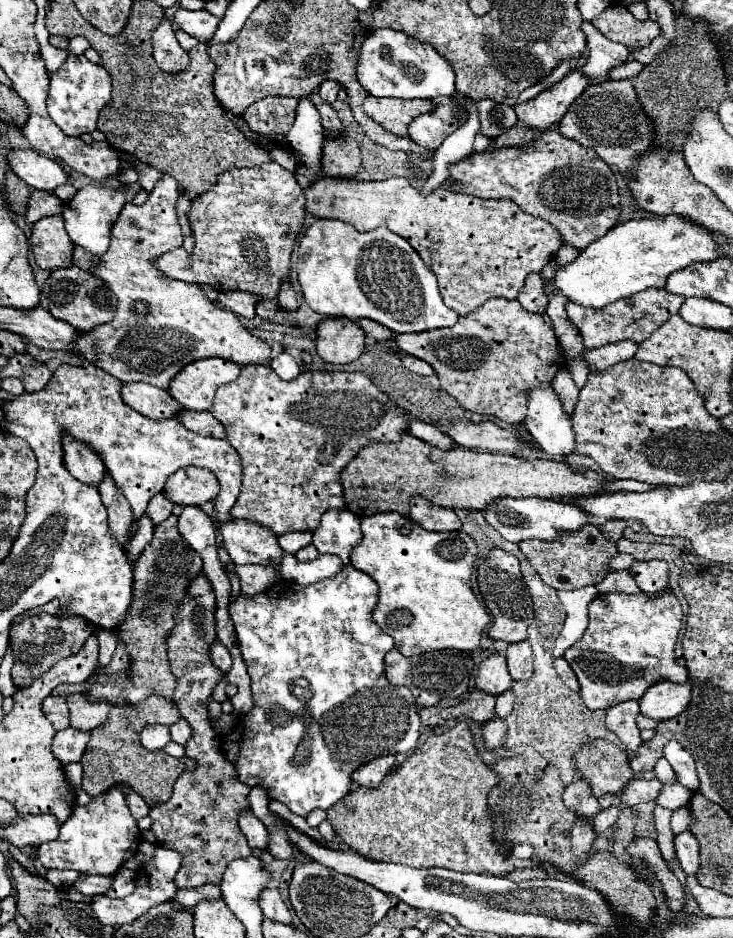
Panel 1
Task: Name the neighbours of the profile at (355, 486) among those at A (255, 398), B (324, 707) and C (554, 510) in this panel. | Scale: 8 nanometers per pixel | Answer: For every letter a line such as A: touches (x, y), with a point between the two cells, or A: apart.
A: touches (356, 455)
B: touches (353, 513)
C: touches (524, 497)

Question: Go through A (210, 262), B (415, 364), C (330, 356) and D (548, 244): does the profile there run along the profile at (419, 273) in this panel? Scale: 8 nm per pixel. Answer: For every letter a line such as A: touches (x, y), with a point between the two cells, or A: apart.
A: touches (298, 241)
B: apart
C: touches (340, 317)
D: touches (410, 245)

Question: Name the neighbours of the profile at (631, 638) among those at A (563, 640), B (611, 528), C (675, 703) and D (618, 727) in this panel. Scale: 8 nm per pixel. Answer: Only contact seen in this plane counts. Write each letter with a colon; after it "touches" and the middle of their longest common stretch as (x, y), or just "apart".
A: touches (586, 626)
B: apart
C: touches (661, 678)
D: touches (622, 702)

